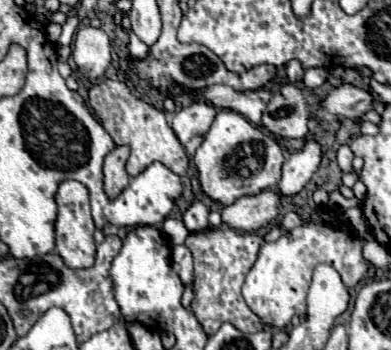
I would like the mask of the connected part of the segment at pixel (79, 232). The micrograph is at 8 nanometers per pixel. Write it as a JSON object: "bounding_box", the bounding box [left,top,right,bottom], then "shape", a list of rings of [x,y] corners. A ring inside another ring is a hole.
{"bounding_box":[55,181,96,267],"shape":[[[61,181],[55,193],[57,201],[57,221],[55,221],[55,247],[57,253],[63,257],[67,267],[91,267],[95,261],[96,246],[93,241],[95,223],[91,219],[91,205],[89,205],[89,189],[79,181]]]}

